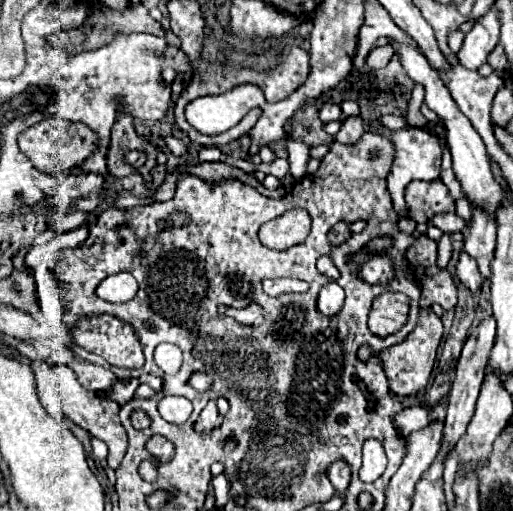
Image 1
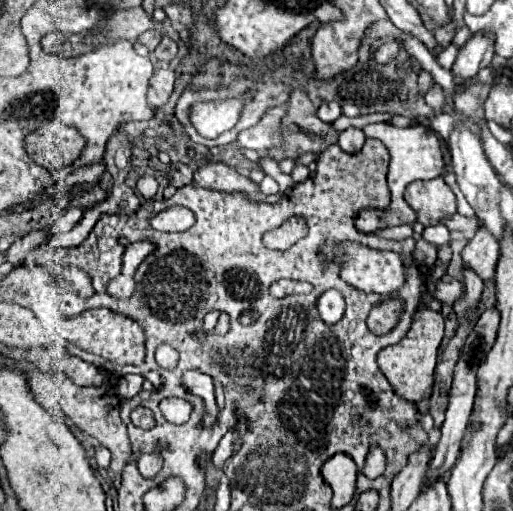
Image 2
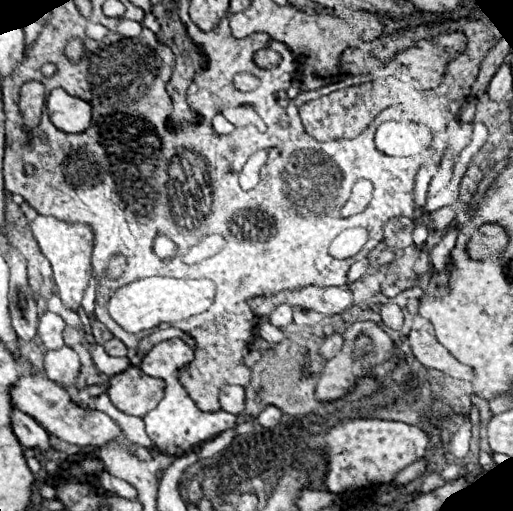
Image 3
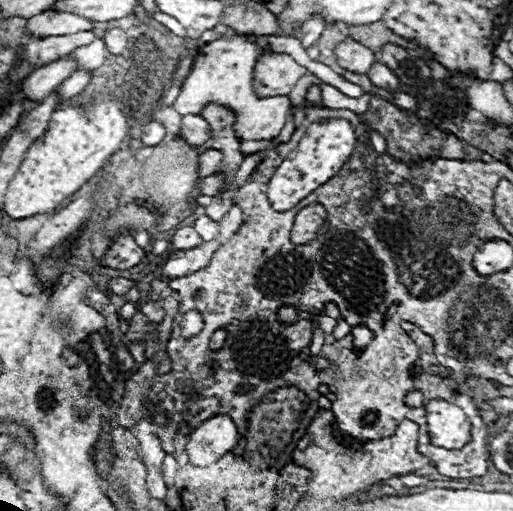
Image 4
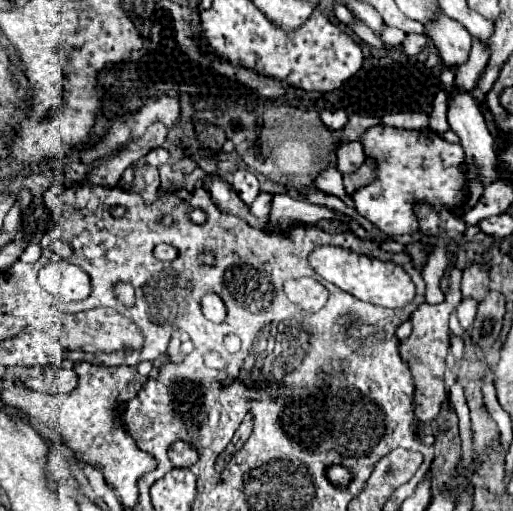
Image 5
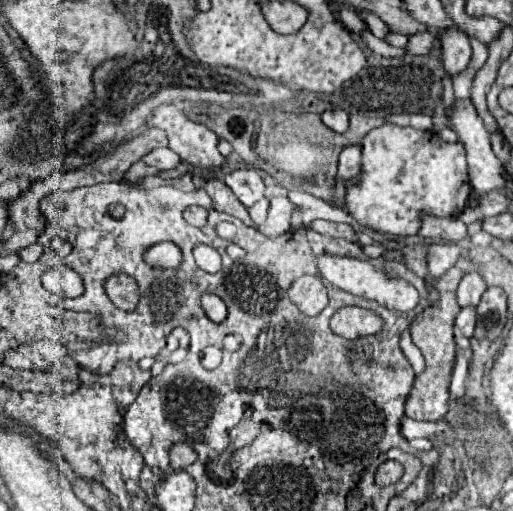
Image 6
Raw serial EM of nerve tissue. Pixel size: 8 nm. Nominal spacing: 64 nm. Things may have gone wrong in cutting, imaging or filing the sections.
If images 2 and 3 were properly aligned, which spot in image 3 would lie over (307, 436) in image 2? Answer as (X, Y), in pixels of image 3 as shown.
(119, 128)

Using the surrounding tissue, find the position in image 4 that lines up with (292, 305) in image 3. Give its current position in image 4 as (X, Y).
(199, 237)

